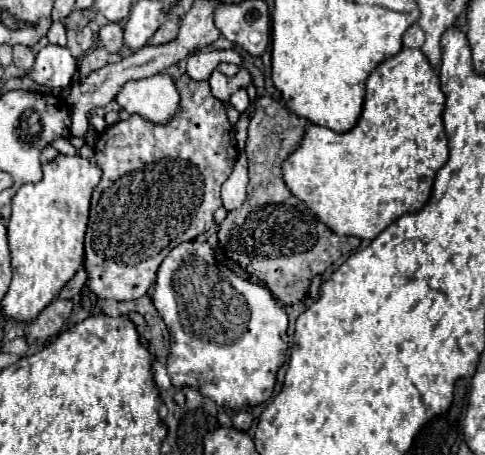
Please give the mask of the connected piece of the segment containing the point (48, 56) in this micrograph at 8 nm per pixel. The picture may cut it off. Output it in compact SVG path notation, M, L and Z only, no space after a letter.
M48 44L36 56L36 66L30 72L30 78L42 86L68 88L78 70L76 58L68 48Z

